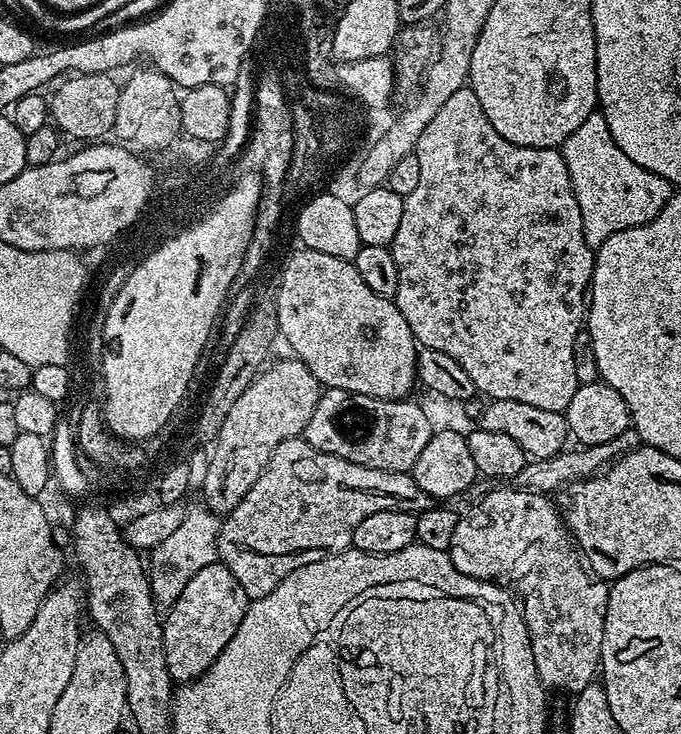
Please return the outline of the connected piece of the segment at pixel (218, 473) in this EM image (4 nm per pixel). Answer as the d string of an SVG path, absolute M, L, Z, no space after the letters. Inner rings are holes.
M273 359L267 367L257 372L241 396L230 406L216 439L210 444L212 453L204 468L202 504L211 512L232 512L234 506L246 498L250 486L258 482L276 447L304 435L306 422L310 422L310 414L314 414L314 406L318 406L322 386L301 360L287 359Z

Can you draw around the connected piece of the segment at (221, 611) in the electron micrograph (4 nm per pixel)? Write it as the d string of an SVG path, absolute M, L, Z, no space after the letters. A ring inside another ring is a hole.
M204 562L199 566L175 593L168 616L166 612L162 620L166 666L176 682L197 680L213 664L218 654L226 650L230 638L234 638L234 630L238 630L250 603L246 590L242 590L238 578L230 574L225 564Z

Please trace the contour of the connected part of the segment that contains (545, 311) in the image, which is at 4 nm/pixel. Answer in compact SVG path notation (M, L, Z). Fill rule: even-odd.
M465 86L450 94L438 114L430 118L426 130L422 130L422 138L418 138L414 155L418 158L418 187L404 197L402 222L398 225L398 234L394 234L394 242L390 247L394 254L394 266L398 266L398 290L394 299L417 345L450 354L450 358L454 358L454 362L466 370L477 393L483 394L488 400L526 402L526 406L567 413L570 398L574 398L576 389L582 383L582 377L576 373L575 344L576 339L582 336L582 325L586 320L586 297L592 283L594 249L584 237L582 210L572 193L563 151L555 148L527 148L506 142L506 138L502 138L502 134L490 126L490 118L486 118L486 113L478 103L478 94L474 94L471 86Z

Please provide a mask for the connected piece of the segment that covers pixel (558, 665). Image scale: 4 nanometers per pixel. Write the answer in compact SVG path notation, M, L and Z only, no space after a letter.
M496 486L493 492L488 492L468 513L461 515L457 519L454 526L454 538L450 542L450 548L447 553L452 559L452 564L462 574L473 576L479 580L486 580L492 583L516 583L515 591L520 591L519 599L522 601L522 611L524 613L524 621L528 627L530 634L530 646L534 654L534 666L538 670L538 678L544 683L545 689L552 690L557 688L560 692L569 692L575 694L586 690L588 684L593 683L597 679L598 669L600 667L600 651L602 650L602 630L604 629L604 619L606 618L606 606L608 605L608 589L609 585L601 580L599 576L593 574L586 567L585 561L582 559L581 553L578 551L565 523L564 517L557 505L552 504L547 495L543 492L534 492L526 488L518 488L515 486Z

